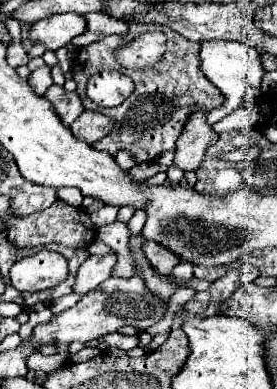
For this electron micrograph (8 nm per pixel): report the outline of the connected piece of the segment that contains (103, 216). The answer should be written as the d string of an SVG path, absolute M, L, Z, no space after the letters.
M107 205L107 207L103 207L103 209L95 211L95 213L91 213L91 221L93 221L95 227L101 227L101 225L107 225L107 223L113 223L113 221L117 219L117 211L119 211L119 209Z

